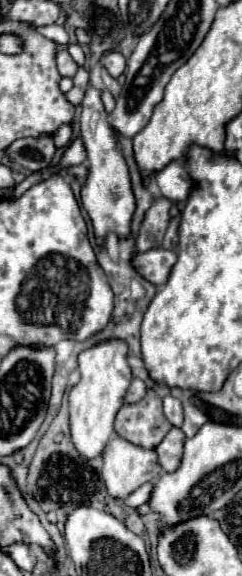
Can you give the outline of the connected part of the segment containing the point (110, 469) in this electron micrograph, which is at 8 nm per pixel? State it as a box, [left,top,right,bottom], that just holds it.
[103,437,161,497]

